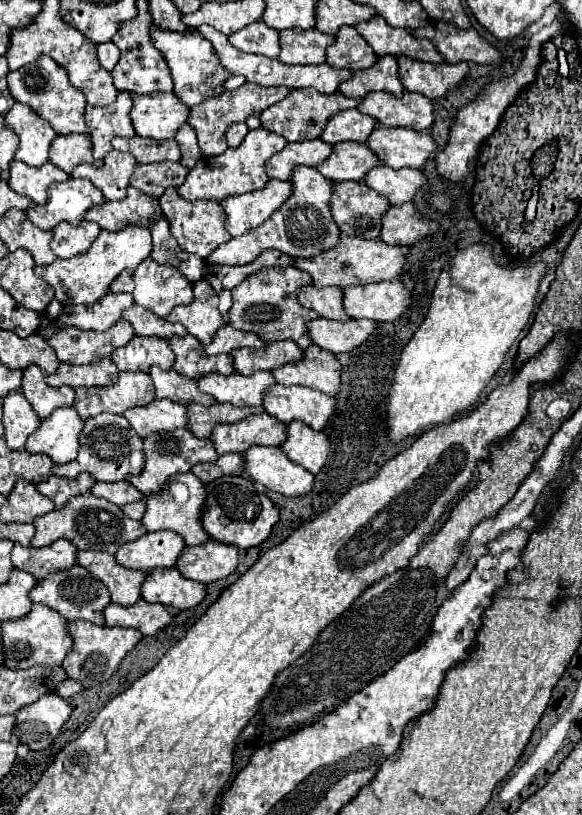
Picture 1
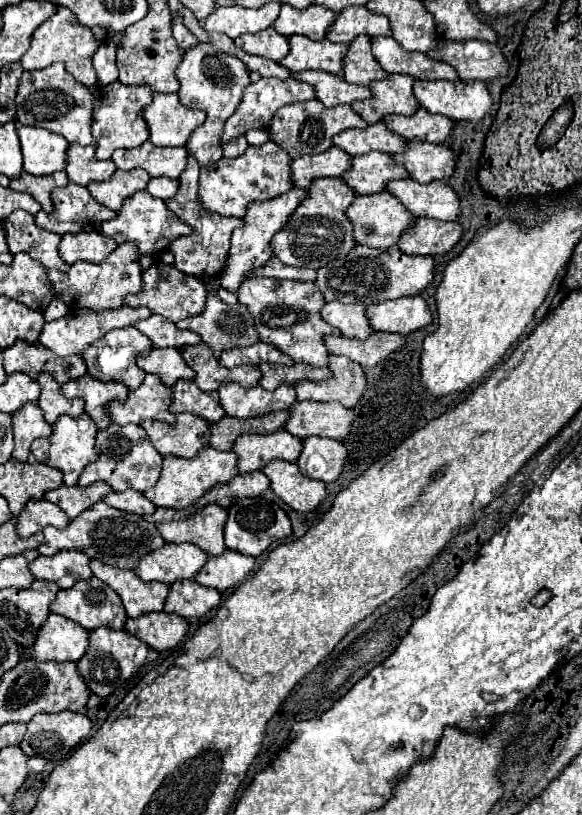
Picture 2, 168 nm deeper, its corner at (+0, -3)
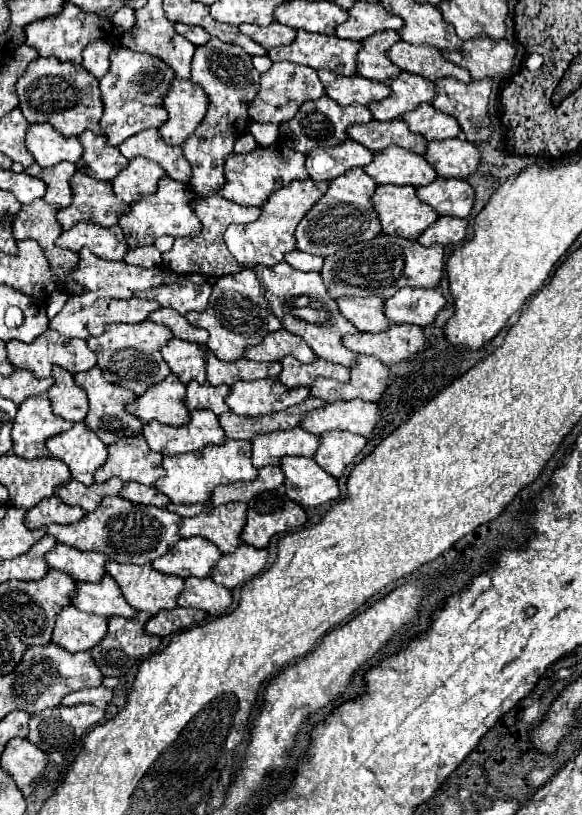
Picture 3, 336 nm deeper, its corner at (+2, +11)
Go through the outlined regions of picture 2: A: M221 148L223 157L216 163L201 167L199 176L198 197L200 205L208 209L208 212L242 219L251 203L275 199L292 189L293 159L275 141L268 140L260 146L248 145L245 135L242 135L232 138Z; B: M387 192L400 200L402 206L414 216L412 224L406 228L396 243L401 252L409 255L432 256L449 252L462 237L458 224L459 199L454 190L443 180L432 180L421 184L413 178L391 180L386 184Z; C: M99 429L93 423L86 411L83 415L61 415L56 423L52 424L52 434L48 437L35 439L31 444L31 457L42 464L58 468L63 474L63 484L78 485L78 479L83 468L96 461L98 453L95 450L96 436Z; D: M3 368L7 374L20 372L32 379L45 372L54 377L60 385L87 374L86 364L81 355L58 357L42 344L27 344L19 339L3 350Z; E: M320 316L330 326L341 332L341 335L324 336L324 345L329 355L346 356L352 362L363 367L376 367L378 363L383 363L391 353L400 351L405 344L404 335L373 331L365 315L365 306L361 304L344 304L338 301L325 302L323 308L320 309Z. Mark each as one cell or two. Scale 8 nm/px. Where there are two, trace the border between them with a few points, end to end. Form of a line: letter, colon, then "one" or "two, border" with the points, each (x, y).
A: two, border (248, 145), (239, 155), (223, 157)
B: two, border (414, 217), (428, 216), (440, 220), (456, 221)
C: one
D: one
E: two, border (373, 331), (363, 339), (341, 335)

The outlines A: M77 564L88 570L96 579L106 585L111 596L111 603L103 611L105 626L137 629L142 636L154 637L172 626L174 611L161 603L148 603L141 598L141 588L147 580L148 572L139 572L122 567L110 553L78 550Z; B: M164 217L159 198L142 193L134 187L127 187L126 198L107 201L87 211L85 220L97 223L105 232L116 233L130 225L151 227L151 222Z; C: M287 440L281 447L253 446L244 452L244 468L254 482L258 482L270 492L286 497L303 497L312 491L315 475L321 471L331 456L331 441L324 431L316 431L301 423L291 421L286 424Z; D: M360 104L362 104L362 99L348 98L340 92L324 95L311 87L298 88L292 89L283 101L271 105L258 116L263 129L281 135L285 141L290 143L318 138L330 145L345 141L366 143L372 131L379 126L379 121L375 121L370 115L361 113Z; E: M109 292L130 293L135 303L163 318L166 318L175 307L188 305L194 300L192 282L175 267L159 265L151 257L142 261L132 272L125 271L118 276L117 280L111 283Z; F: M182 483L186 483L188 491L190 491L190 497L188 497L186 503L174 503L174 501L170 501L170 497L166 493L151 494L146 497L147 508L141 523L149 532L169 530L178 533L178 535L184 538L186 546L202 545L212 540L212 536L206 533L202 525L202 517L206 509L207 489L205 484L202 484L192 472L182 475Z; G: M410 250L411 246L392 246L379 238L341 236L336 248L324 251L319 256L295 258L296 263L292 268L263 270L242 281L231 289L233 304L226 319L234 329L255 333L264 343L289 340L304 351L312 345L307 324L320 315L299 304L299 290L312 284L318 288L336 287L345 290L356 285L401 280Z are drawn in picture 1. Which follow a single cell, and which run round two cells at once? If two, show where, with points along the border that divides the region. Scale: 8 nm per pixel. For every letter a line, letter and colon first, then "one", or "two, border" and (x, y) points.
A: two, border (140, 599), (128, 606), (111, 602)
B: one
C: two, border (281, 447), (290, 459), (300, 464), (314, 476)
D: two, border (358, 108), (348, 108), (337, 112), (325, 124), (319, 134), (320, 137)
E: one
F: one
G: two, border (295, 267), (304, 270), (313, 283)

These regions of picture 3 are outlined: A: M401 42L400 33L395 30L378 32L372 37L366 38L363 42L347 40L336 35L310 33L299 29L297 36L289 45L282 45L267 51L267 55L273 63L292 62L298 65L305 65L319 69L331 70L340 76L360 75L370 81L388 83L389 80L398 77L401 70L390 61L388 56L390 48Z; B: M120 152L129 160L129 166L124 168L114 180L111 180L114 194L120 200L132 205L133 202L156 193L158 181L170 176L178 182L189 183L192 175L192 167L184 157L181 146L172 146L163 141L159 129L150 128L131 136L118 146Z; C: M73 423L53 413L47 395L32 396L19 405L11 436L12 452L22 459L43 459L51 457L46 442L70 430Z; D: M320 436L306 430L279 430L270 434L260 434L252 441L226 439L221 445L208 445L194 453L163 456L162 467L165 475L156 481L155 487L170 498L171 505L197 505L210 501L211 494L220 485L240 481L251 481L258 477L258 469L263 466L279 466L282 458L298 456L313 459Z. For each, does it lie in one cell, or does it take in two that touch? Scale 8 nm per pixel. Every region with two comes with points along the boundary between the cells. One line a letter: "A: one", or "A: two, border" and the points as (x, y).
A: two, border (363, 42), (356, 55), (357, 74)
B: two, border (129, 161), (137, 155), (142, 155), (155, 161), (167, 174)
C: one
D: two, border (252, 441), (250, 459), (257, 469)

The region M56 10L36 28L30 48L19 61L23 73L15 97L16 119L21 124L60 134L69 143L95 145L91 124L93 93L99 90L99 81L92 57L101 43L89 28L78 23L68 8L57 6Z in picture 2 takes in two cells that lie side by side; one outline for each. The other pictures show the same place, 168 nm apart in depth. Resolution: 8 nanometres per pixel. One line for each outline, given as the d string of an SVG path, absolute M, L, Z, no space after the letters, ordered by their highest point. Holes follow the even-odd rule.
M57 6L56 10L56 13L34 31L30 48L19 61L23 70L40 70L52 63L62 63L65 64L66 71L70 72L79 84L83 84L93 92L98 91L99 81L97 81L96 69L93 68L92 57L96 49L100 47L100 41L95 38L89 28L78 23L68 8Z
M52 63L40 70L23 70L15 97L16 119L20 120L21 124L60 134L69 143L95 145L91 131L93 93L91 89L79 84L62 63Z

